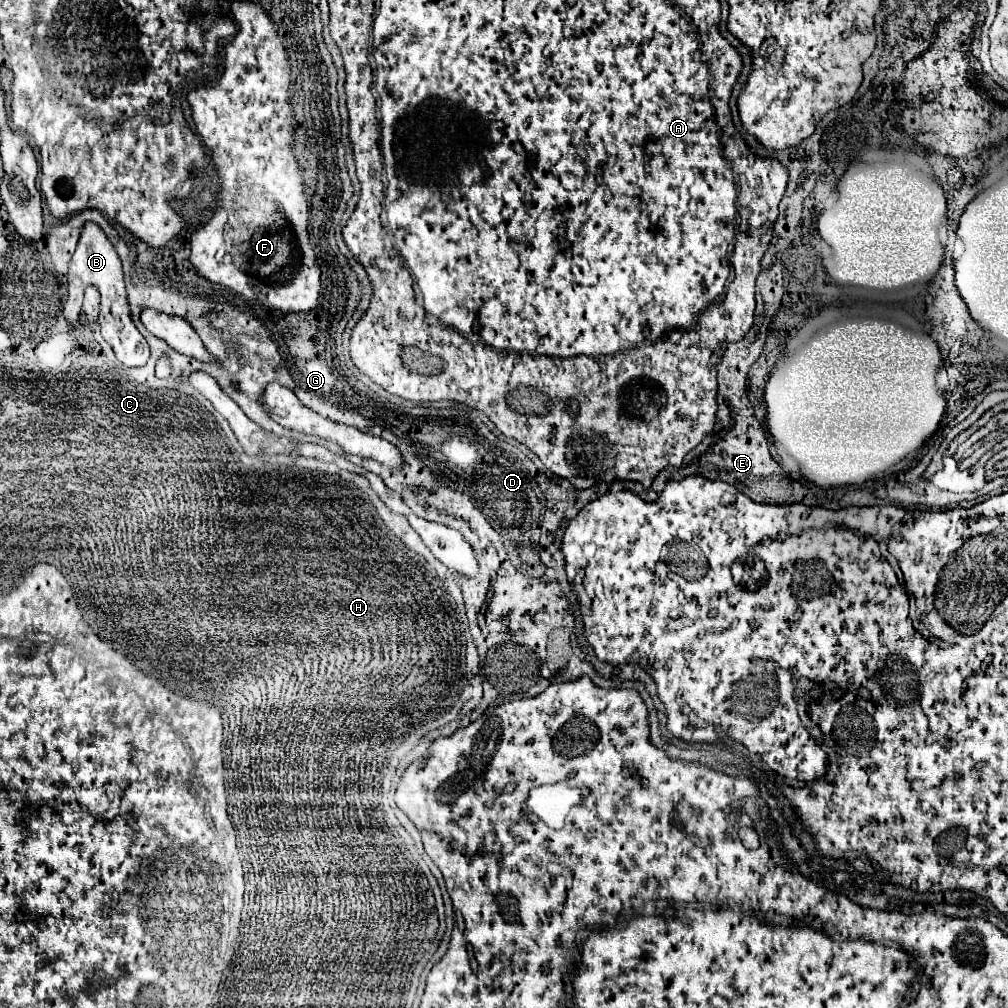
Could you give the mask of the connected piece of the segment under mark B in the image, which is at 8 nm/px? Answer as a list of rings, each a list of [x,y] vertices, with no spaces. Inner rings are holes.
[[[85,223],[83,231],[81,231],[81,239],[77,243],[77,251],[73,253],[73,259],[69,263],[69,277],[83,281],[85,285],[93,285],[101,293],[101,313],[99,313],[101,335],[113,347],[117,359],[127,367],[145,365],[149,359],[149,345],[131,319],[121,261],[117,257],[115,247],[111,245],[111,241],[107,239],[107,235],[103,233],[103,229],[99,225]]]

